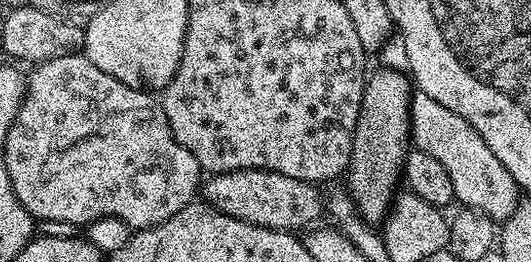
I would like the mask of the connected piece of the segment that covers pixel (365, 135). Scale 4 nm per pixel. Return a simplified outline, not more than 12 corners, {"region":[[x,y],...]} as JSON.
{"region":[[368,77],[347,191],[380,225],[411,151],[411,80]]}

